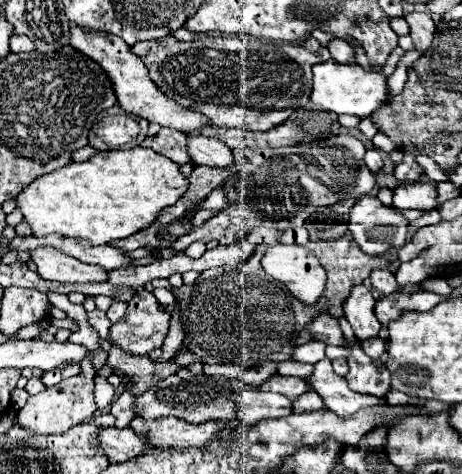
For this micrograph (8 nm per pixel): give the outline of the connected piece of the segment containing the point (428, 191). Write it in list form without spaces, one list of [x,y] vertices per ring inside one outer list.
[[[403,182],[393,190],[395,208],[417,208],[423,212],[435,210],[437,204],[437,186],[433,182]]]

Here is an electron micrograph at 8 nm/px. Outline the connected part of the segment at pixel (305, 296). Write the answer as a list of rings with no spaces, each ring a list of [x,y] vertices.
[[[269,246],[261,264],[267,268],[267,274],[281,282],[299,302],[315,304],[325,290],[325,268],[305,246]]]

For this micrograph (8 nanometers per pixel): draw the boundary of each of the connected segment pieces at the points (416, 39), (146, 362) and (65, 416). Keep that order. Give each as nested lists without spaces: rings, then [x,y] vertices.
[[[409,12],[403,16],[411,28],[413,46],[417,52],[425,52],[431,46],[435,34],[435,22],[427,12]]]
[[[111,346],[107,364],[113,366],[115,370],[125,372],[133,380],[131,386],[129,386],[129,392],[131,394],[141,394],[143,390],[147,390],[153,384],[157,384],[161,378],[167,378],[171,374],[177,374],[181,368],[187,368],[187,366],[181,366],[171,362],[155,364],[155,362],[149,360],[149,356],[121,354],[121,350],[117,346]]]
[[[81,368],[77,376],[67,378],[37,396],[29,396],[27,404],[19,410],[19,426],[37,434],[65,434],[71,426],[91,420],[95,410],[97,404],[93,400],[93,368],[89,368],[89,372]]]

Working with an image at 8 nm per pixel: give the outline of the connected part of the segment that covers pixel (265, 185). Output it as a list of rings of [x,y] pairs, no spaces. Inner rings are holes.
[[[337,134],[337,136],[329,136],[325,140],[319,140],[315,144],[309,144],[315,148],[315,166],[321,168],[303,168],[303,146],[289,146],[289,148],[235,148],[233,150],[233,166],[229,168],[209,168],[209,166],[195,166],[193,174],[189,176],[189,190],[187,194],[171,208],[167,208],[149,228],[123,238],[123,240],[115,240],[111,242],[111,246],[127,252],[127,250],[135,250],[135,248],[151,248],[151,250],[163,250],[163,248],[173,248],[173,250],[185,250],[189,244],[201,240],[201,242],[209,242],[209,240],[217,240],[221,244],[231,244],[239,238],[245,238],[253,226],[267,226],[267,228],[275,228],[275,230],[289,230],[289,228],[297,228],[303,226],[303,222],[311,216],[311,212],[317,206],[329,206],[335,204],[339,200],[357,200],[363,194],[369,194],[375,186],[375,176],[371,174],[371,170],[367,170],[363,158],[365,158],[365,146],[363,142],[359,142],[353,136],[347,134]],[[235,160],[245,160],[241,166],[235,168]],[[215,188],[231,188],[231,196],[235,196],[231,202],[227,202],[225,208],[221,210],[205,210],[203,202],[205,198],[215,190]]]

